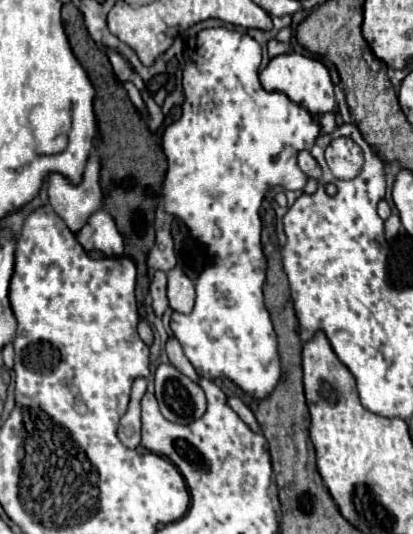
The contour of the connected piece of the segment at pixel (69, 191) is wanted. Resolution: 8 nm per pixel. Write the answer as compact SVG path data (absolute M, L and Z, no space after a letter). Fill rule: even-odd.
M89 157L83 179L79 183L71 183L61 173L49 173L47 193L55 213L75 233L83 227L87 217L101 207L103 193L99 187L99 159Z

